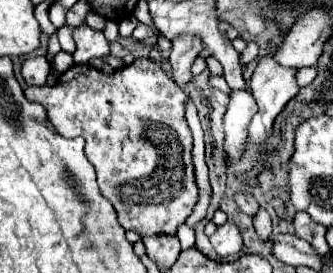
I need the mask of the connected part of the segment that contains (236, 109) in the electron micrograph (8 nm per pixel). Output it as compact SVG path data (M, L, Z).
M233 90L231 100L225 114L225 152L229 158L239 158L245 148L245 128L249 128L249 120L255 116L257 104L253 96L245 90Z

